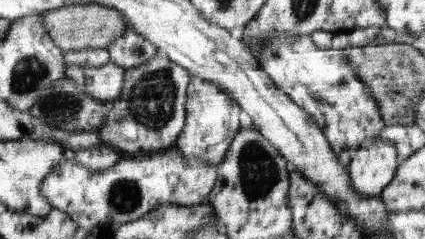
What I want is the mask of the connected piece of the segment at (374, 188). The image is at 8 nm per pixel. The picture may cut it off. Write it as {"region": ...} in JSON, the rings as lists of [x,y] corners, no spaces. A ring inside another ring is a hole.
{"region":[[[374,139],[370,145],[354,151],[348,167],[352,186],[362,195],[381,197],[387,185],[393,181],[400,160],[395,144]]]}

